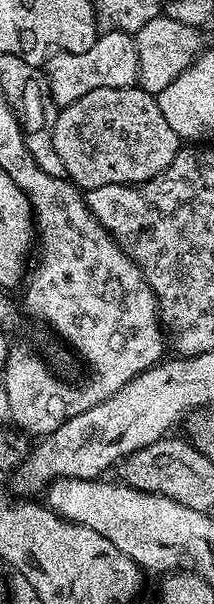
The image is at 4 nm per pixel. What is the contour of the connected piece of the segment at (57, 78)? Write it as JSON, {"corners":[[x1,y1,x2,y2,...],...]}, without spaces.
{"corners":[[101,32,98,40,84,53,60,51,50,56,44,64,44,74,50,86,50,95,59,109,80,101,92,89,132,87,138,81,138,58,133,34]]}

